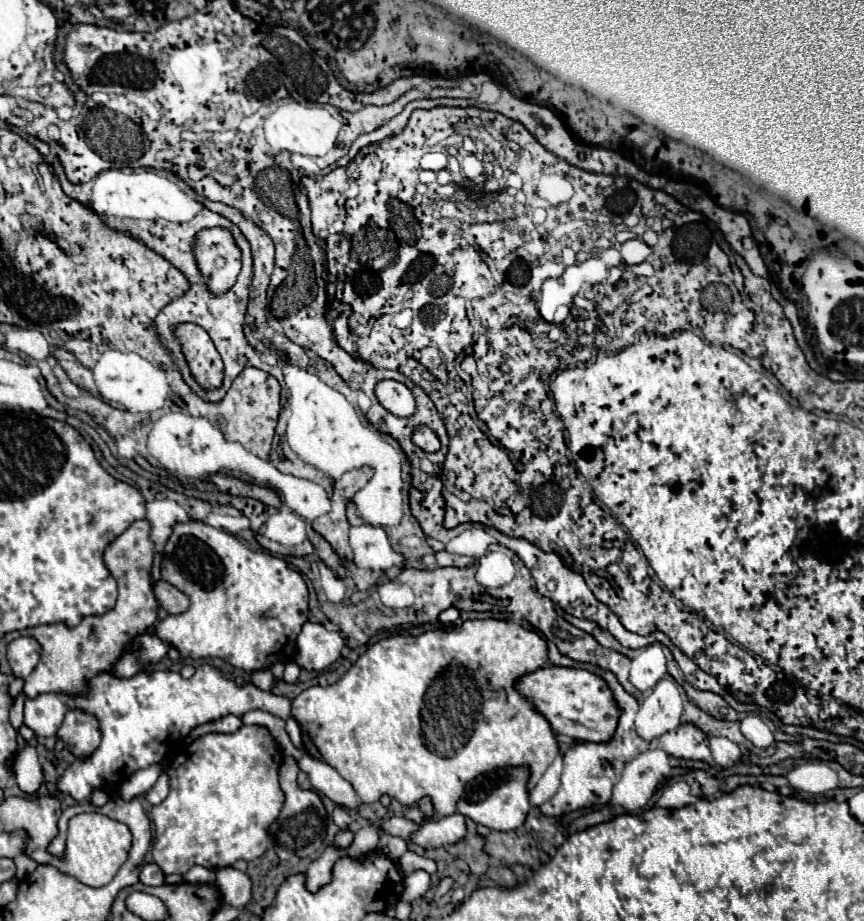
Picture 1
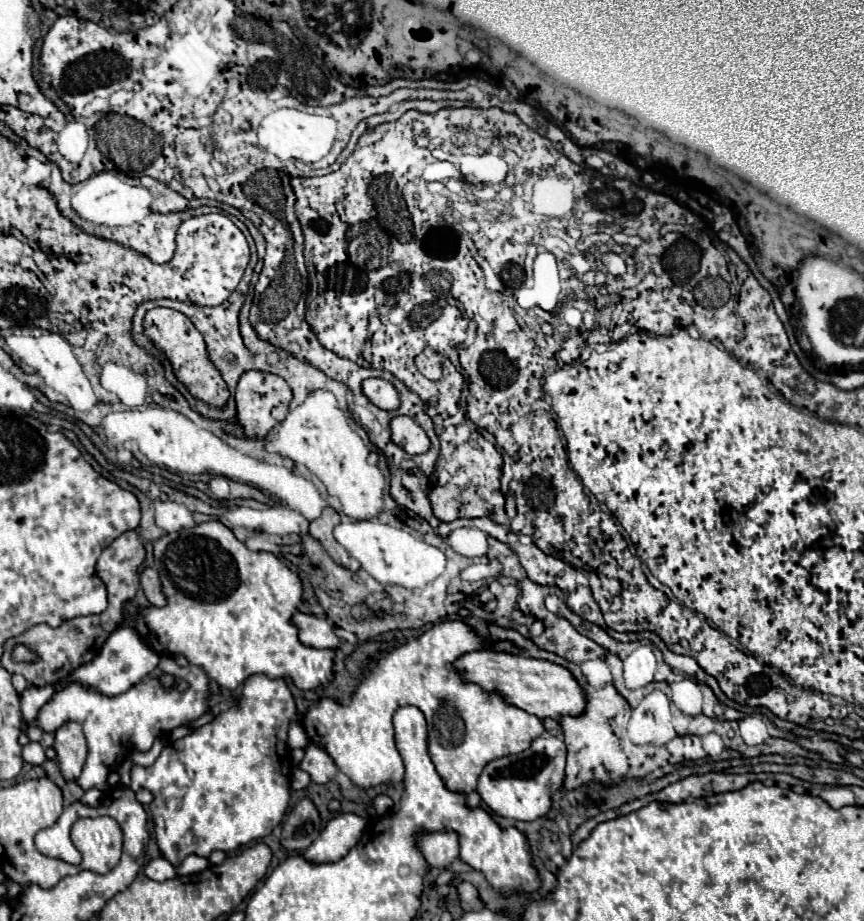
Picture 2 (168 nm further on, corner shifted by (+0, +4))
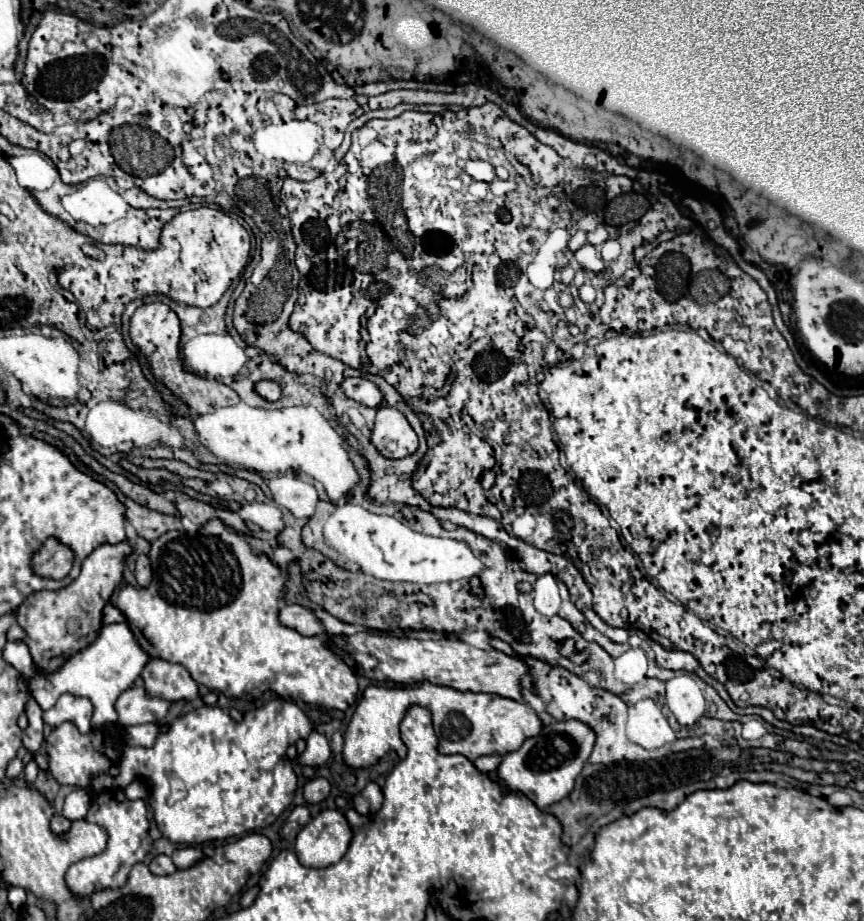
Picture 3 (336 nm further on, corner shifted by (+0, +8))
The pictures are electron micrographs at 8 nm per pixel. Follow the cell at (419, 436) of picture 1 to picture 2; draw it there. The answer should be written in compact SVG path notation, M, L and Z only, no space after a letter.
M395 416L389 422L391 442L401 446L407 454L425 454L429 450L429 438L423 428L409 416Z

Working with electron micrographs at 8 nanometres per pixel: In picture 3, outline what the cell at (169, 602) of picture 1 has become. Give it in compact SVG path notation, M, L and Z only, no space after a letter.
M139 556L137 558L137 566L135 566L135 578L139 582L141 588L147 588L151 584L151 562L147 556Z

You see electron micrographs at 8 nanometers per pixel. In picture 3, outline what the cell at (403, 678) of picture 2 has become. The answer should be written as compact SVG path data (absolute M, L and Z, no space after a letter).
M427 680L419 686L369 686L365 688L345 732L345 764L351 768L369 768L387 752L397 752L397 756L404 759L407 748L401 740L399 722L412 705L425 706L431 712L441 754L461 754L471 762L479 756L503 756L515 752L527 738L537 736L543 728L533 708L493 694L461 692L449 686L431 684Z

